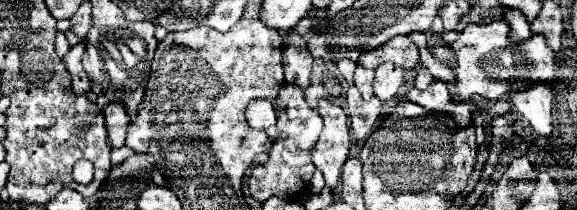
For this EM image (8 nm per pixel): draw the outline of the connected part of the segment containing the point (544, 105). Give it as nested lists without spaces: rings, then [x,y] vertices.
[[[535,84],[525,92],[509,94],[509,100],[515,104],[519,114],[529,120],[533,130],[545,138],[551,138],[553,124],[553,92],[547,84]]]

